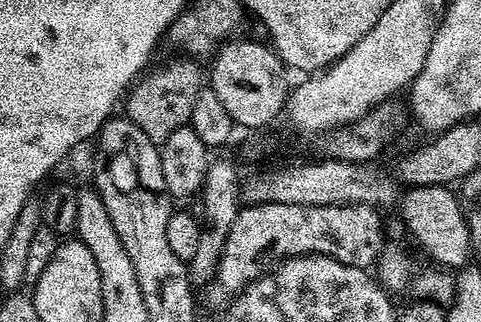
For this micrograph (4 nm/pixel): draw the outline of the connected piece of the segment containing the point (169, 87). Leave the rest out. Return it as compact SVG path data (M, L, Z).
M175 56L175 61L166 61L159 69L151 68L143 72L130 86L124 97L124 113L129 117L148 139L156 143L164 142L172 131L190 124L192 107L196 103L196 95L204 88L204 69L197 60L185 56Z

